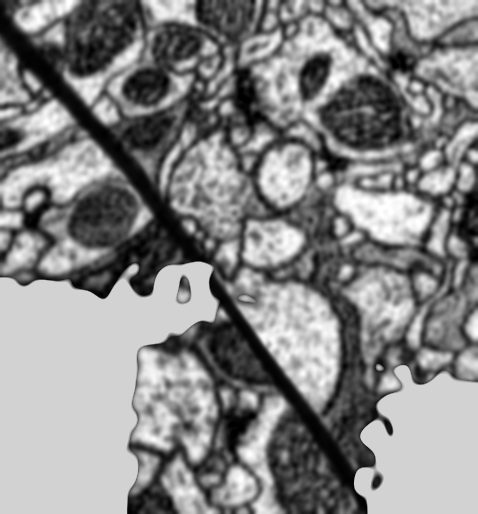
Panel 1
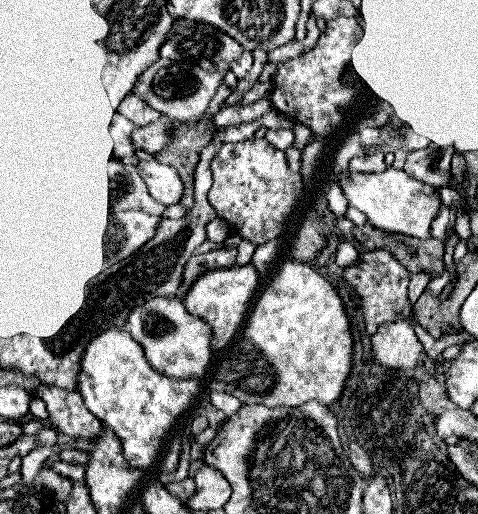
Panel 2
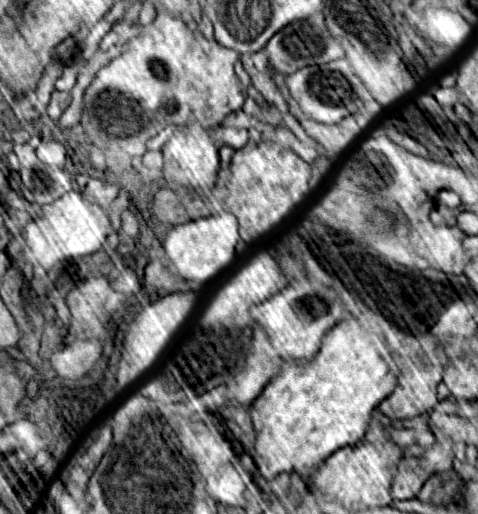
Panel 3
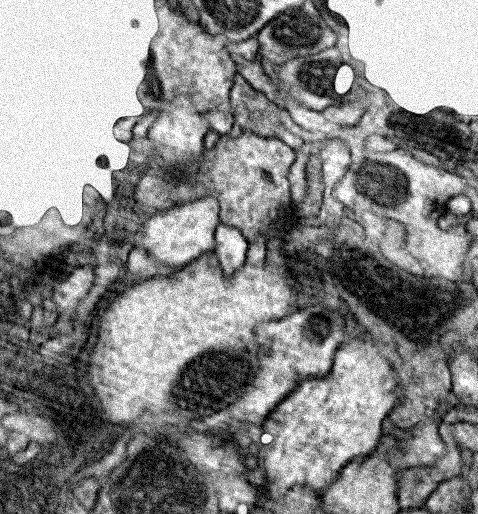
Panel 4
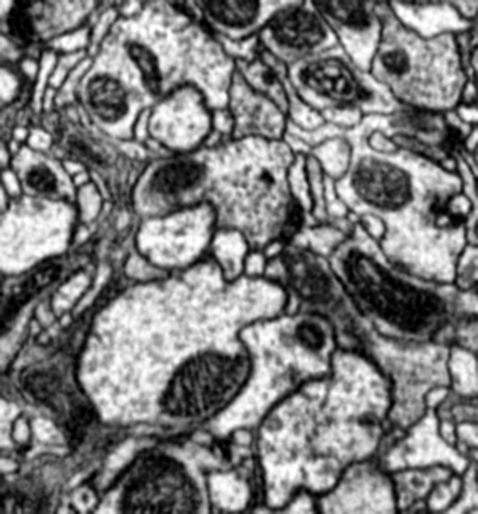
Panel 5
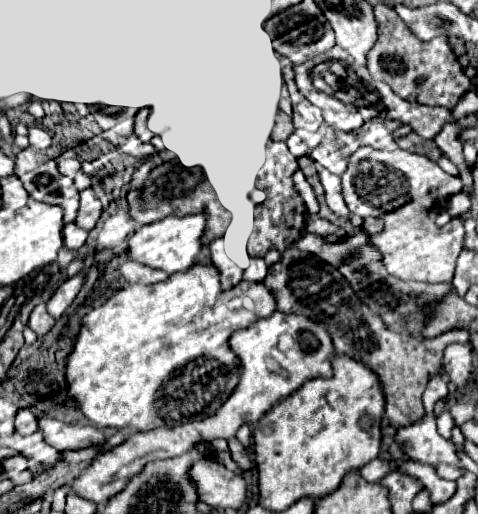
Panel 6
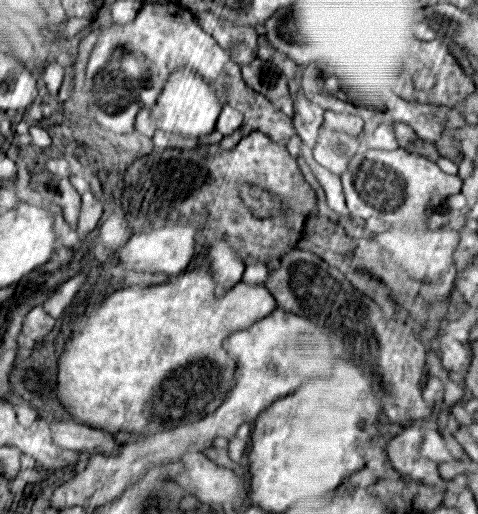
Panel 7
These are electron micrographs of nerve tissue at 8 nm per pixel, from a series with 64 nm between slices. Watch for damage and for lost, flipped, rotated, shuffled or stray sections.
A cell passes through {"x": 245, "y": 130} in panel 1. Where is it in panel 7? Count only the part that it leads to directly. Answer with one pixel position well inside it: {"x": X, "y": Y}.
{"x": 230, "y": 122}

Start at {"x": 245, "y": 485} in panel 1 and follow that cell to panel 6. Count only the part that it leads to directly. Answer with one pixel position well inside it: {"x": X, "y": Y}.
{"x": 218, "y": 487}

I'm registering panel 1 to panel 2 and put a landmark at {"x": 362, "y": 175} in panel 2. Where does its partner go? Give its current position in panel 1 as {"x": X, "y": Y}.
{"x": 371, "y": 197}

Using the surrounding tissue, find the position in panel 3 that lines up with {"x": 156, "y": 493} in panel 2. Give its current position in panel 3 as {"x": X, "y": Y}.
{"x": 289, "y": 494}

